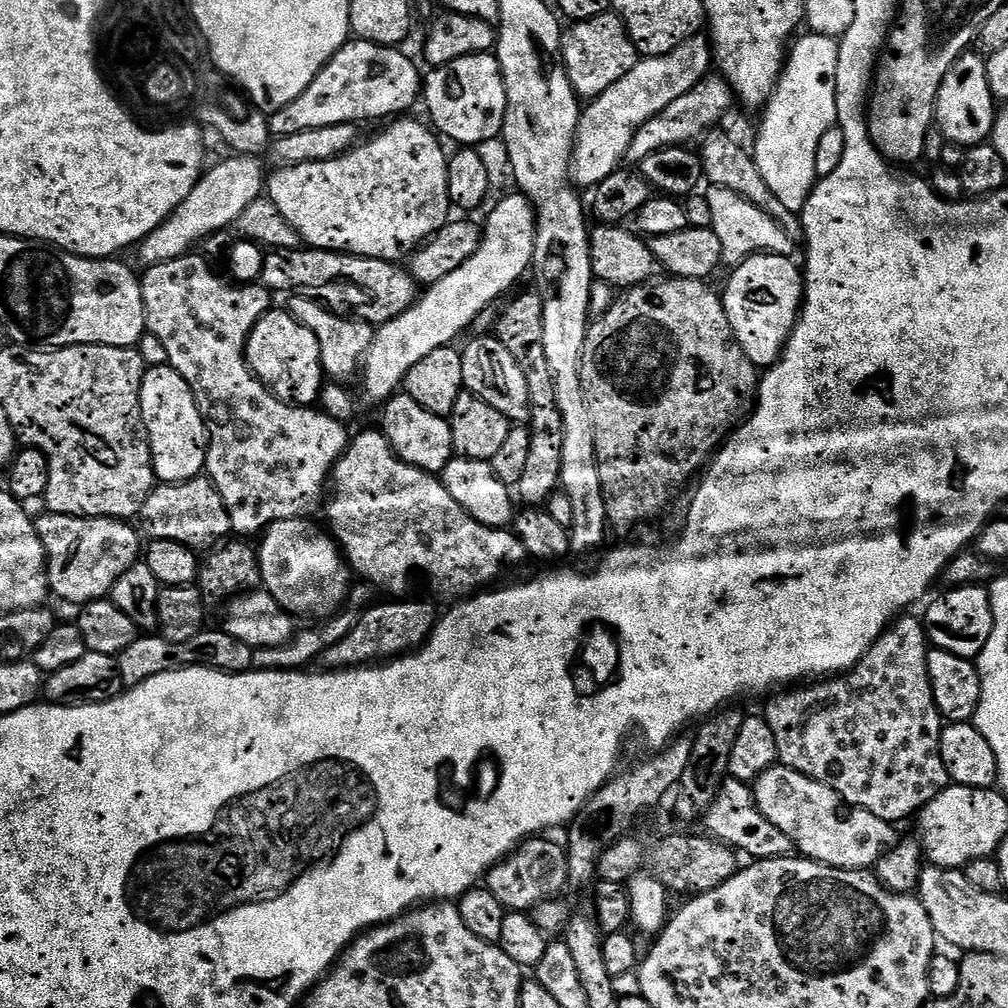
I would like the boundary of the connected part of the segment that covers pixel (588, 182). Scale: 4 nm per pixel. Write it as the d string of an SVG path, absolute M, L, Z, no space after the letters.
M704 34L692 36L682 42L682 46L670 50L670 54L637 59L634 70L630 70L626 78L614 82L610 90L597 96L581 111L576 141L572 147L571 179L581 189L595 189L610 173L621 167L636 131L647 120L666 110L674 98L682 98L694 85L699 84L709 75L713 64L712 45Z

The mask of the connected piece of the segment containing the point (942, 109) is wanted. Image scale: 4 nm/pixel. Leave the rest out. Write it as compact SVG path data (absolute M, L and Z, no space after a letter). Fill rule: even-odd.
M969 50L956 59L946 78L942 78L942 86L936 95L935 127L940 129L947 143L958 144L967 150L991 137L997 111L998 101L986 78L985 57Z

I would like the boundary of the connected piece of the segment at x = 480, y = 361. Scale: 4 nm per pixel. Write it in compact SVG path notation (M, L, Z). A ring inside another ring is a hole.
M480 334L475 338L477 340L470 341L460 352L465 389L473 396L482 398L482 402L494 406L494 410L498 410L498 414L505 416L509 422L527 421L532 407L522 368L518 366L518 362L514 362L510 350L506 350L506 346L502 346L495 335Z

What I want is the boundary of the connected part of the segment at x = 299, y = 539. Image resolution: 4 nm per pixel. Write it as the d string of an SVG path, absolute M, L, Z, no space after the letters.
M308 518L279 520L264 529L258 540L260 579L285 612L327 618L349 599L350 569L335 539L327 531L319 532L312 522Z

